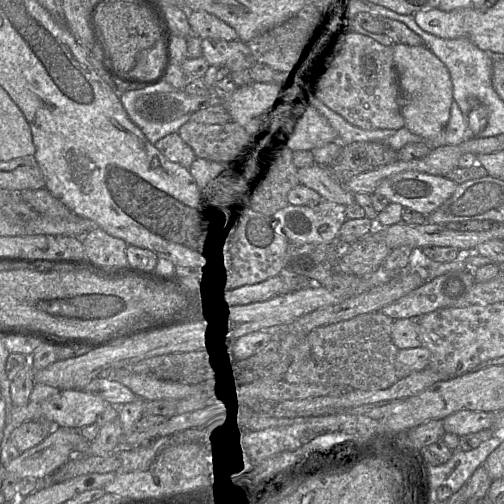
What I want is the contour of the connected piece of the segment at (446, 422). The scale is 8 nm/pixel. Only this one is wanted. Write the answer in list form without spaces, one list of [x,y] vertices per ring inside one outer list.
[[[460,410],[445,417],[442,422],[446,433],[460,437],[492,428],[495,418],[496,413]]]

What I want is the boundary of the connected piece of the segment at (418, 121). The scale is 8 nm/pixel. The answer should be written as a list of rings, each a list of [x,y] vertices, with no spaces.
[[[395,44],[394,62],[402,94],[401,112],[405,126],[425,141],[435,138],[446,127],[454,101],[453,83],[445,64],[425,45]]]

